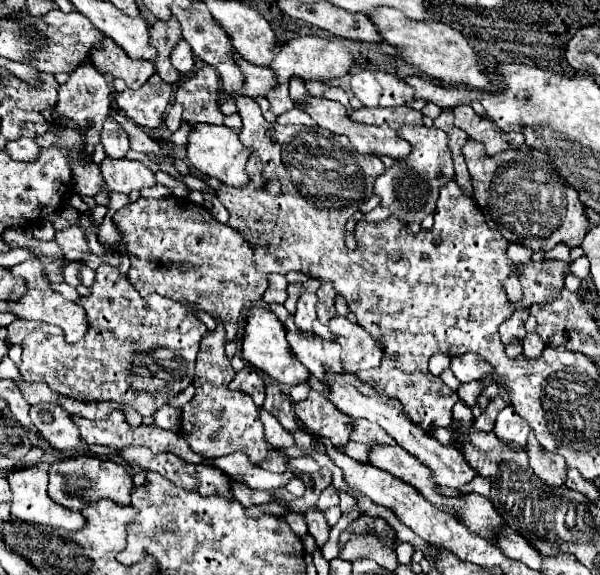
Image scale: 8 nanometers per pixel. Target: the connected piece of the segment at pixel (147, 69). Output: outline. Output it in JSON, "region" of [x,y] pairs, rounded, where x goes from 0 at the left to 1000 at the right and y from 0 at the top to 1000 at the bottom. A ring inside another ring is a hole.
{"region":[[[173,70],[173,83],[153,90],[153,111],[170,129],[203,136],[220,157],[230,157],[257,129],[253,108],[213,101],[213,94],[187,70]]]}

